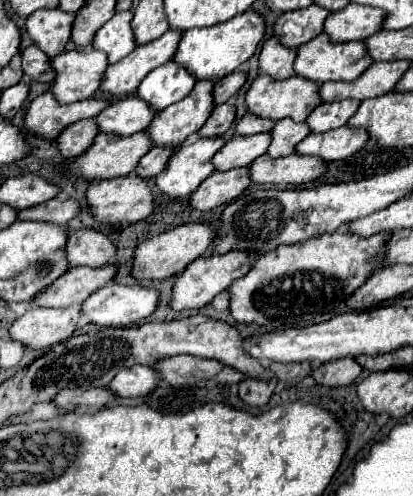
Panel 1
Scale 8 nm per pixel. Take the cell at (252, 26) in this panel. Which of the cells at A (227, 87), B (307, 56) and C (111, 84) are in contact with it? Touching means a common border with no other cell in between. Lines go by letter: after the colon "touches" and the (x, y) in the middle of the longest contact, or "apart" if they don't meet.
A: touches (226, 76)
B: apart
C: touches (178, 45)

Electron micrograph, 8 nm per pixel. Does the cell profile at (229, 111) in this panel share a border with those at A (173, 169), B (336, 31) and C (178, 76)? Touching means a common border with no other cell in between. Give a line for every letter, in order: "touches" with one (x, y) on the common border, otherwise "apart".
A: touches (209, 137)
B: apart
C: apart

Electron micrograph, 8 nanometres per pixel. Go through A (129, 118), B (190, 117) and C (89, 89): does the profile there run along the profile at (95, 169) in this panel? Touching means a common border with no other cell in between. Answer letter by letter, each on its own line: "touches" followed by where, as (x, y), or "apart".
A: touches (121, 135)
B: touches (150, 137)
C: apart

